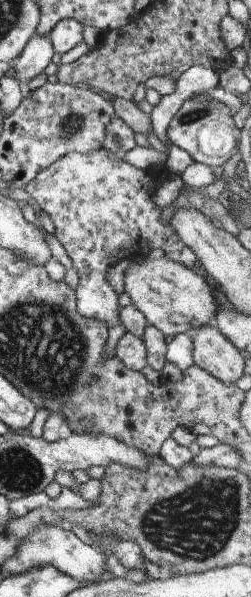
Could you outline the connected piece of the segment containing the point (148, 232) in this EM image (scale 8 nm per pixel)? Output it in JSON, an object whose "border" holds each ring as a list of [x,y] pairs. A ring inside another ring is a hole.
{"border":[[[104,148],[92,151],[92,153],[69,152],[54,161],[50,167],[42,169],[36,173],[36,177],[26,185],[26,192],[35,199],[42,211],[47,213],[54,223],[55,237],[60,241],[66,251],[69,260],[78,272],[80,282],[76,291],[76,307],[78,313],[91,319],[104,321],[108,325],[108,343],[116,347],[116,343],[127,333],[119,319],[118,295],[108,283],[106,272],[111,267],[110,259],[116,257],[116,251],[130,251],[129,258],[138,257],[139,248],[150,247],[150,250],[162,249],[165,257],[170,261],[176,261],[181,265],[186,265],[190,270],[199,270],[198,257],[192,253],[188,245],[184,245],[178,237],[178,233],[166,221],[160,219],[158,207],[154,205],[156,201],[156,189],[169,173],[165,165],[152,167],[147,170],[138,169],[119,159],[116,154],[108,152]]]}

